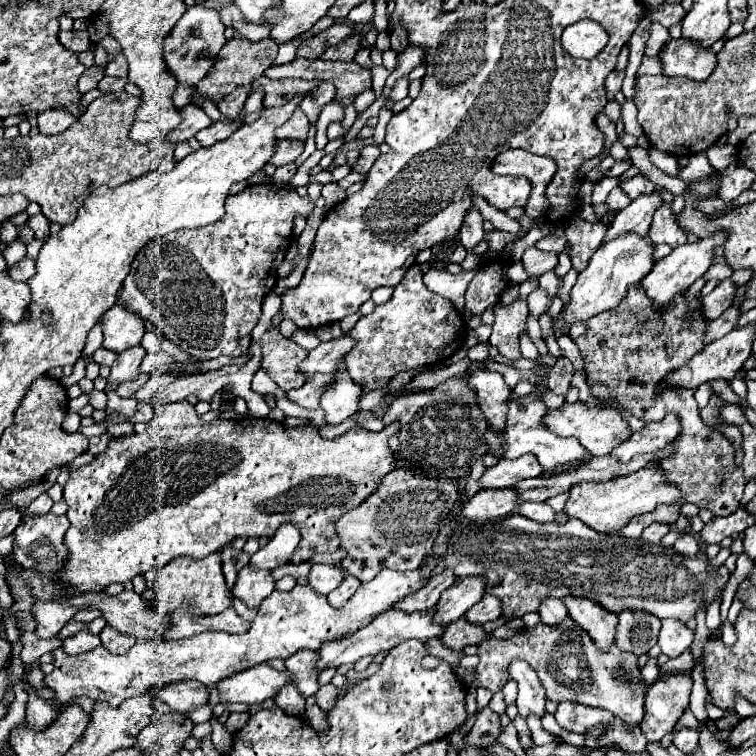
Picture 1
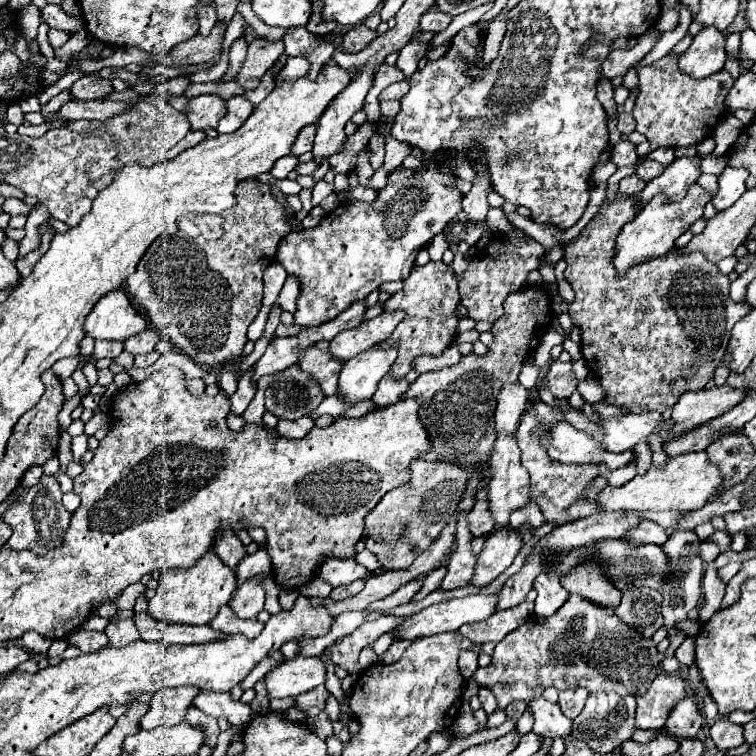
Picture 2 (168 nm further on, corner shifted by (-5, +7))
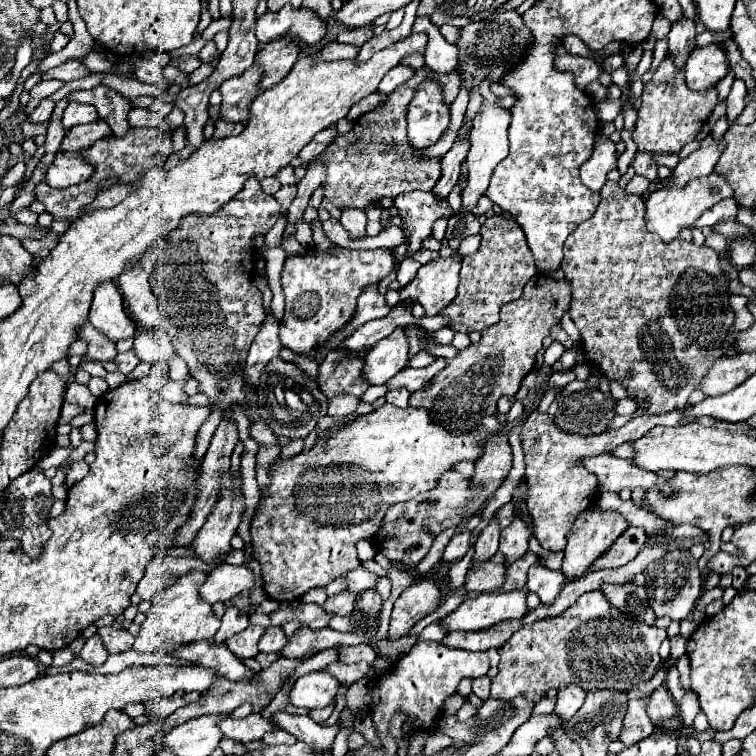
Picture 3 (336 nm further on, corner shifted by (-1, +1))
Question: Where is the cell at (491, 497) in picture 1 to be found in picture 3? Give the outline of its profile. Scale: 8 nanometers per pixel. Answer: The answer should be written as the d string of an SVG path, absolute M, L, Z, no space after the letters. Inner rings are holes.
M464 530L464 532L456 534L456 536L448 542L442 560L446 560L446 562L460 560L460 558L472 548L472 542L474 542L474 532L472 532L472 530Z

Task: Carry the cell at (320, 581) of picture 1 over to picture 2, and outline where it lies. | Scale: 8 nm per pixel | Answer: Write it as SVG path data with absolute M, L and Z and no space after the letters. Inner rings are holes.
M334 558L326 560L320 568L320 578L326 580L330 586L342 586L350 584L354 580L362 580L368 576L368 570L360 566L356 560L346 560L346 558Z

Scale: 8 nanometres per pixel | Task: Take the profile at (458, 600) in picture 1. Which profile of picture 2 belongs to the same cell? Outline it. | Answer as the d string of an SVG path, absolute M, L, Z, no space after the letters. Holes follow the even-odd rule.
M510 526L486 536L486 546L478 554L478 564L474 568L474 578L470 584L478 588L488 586L514 562L520 548L522 536Z

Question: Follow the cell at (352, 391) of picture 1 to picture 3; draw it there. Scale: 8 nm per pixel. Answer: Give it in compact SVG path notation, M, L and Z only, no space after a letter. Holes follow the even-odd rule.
M398 328L390 336L376 342L366 352L362 378L368 384L386 384L406 364L408 364L408 342L404 338L404 328Z

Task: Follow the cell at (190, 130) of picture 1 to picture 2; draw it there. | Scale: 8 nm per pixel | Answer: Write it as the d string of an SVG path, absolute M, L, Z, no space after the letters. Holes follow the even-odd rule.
M202 94L190 100L190 110L186 118L194 130L206 130L206 128L216 128L224 114L226 114L226 104L220 96Z

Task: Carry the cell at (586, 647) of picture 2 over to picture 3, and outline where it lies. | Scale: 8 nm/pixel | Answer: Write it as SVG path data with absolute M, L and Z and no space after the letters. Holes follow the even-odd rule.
M600 590L582 594L568 610L554 618L542 618L538 622L522 626L498 652L500 652L500 664L498 674L492 678L492 698L510 702L516 696L524 696L528 702L536 704L550 688L566 688L570 684L580 686L582 690L630 690L628 678L652 678L654 670L660 666L658 648L660 642L666 638L666 630L648 626L644 622L632 620L624 616L622 612L608 606L604 594Z

